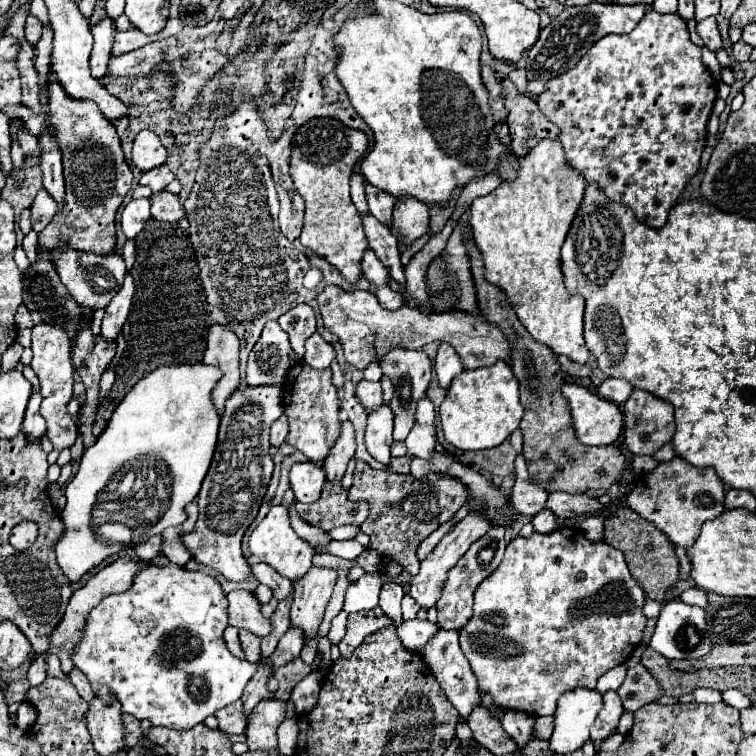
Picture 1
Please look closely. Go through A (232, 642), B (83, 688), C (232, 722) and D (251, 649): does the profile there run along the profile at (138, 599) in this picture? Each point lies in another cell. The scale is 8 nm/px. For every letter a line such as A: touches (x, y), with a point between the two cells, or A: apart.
A: touches (227, 647)
B: touches (87, 679)
C: touches (225, 705)
D: touches (251, 661)

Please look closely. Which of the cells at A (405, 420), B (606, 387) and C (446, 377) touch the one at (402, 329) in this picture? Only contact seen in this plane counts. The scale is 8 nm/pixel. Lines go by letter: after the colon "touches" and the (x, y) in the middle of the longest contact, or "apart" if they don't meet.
A: touches (400, 346)
B: apart
C: touches (456, 353)

